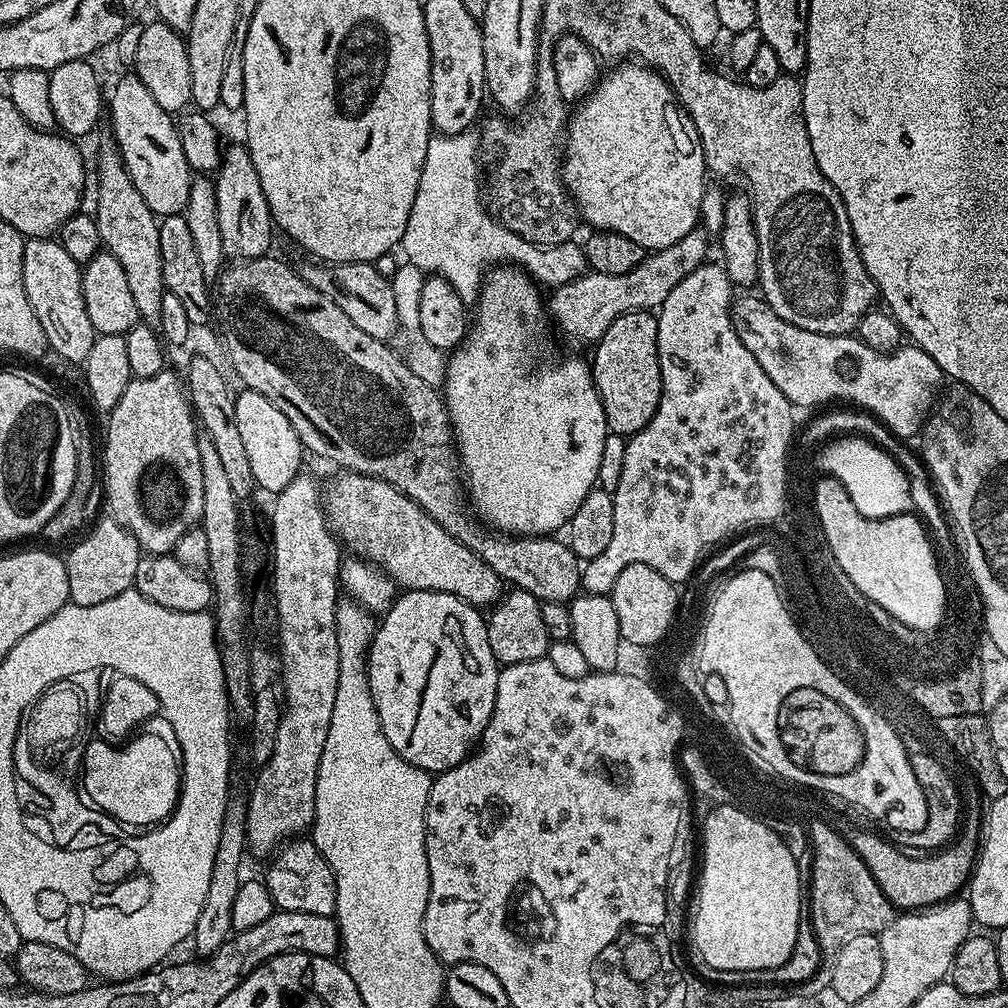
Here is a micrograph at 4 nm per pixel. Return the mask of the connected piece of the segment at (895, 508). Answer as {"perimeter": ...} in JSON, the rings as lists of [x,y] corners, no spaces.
{"perimeter":[[[859,436],[839,437],[825,443],[817,452],[816,466],[823,475],[831,475],[842,482],[850,494],[855,509],[864,517],[890,517],[905,515],[914,510],[913,492],[909,478],[900,469],[896,460],[888,452]]]}

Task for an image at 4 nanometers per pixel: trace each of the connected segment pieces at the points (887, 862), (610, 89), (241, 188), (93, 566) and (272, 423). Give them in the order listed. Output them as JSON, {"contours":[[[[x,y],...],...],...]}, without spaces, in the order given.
{"contours":[[[[977,821],[972,827],[967,827],[962,838],[956,839],[956,848],[952,852],[944,852],[944,856],[936,856],[936,860],[904,860],[897,852],[892,852],[888,844],[880,844],[876,836],[864,836],[864,832],[852,832],[849,838],[850,846],[854,846],[854,854],[866,862],[866,870],[874,874],[874,882],[886,894],[886,898],[897,910],[925,910],[933,904],[942,904],[953,899],[956,892],[969,883],[973,867],[978,855],[978,845],[982,839],[982,826]]],[[[624,62],[621,68],[613,70],[609,76],[601,75],[595,88],[575,105],[570,119],[566,125],[566,155],[562,160],[562,175],[569,196],[572,197],[579,215],[588,224],[593,224],[593,229],[601,232],[617,232],[626,238],[630,238],[638,246],[646,250],[655,250],[674,246],[686,234],[694,231],[700,223],[700,207],[702,206],[702,194],[706,169],[704,166],[704,151],[700,141],[696,139],[693,129],[686,123],[685,113],[682,111],[676,96],[672,93],[670,85],[664,81],[664,77],[658,72],[653,72],[647,66],[641,66],[636,62]]],[[[243,143],[232,144],[223,149],[218,171],[214,176],[216,185],[216,201],[218,202],[218,230],[222,230],[222,250],[225,257],[237,261],[257,260],[259,256],[269,255],[274,233],[272,211],[266,202],[266,194],[262,194],[262,182],[258,182],[258,170],[254,170],[254,162],[250,158],[247,147]]],[[[105,518],[94,524],[87,529],[88,536],[81,535],[71,545],[73,548],[68,556],[63,557],[68,599],[78,606],[98,606],[98,602],[110,602],[110,598],[129,591],[136,583],[138,562],[142,559],[142,549],[136,536],[127,532],[117,520]]],[[[244,390],[241,393],[241,396],[239,393],[235,397],[234,422],[238,422],[238,435],[242,437],[242,443],[250,461],[250,474],[254,474],[256,488],[260,490],[265,488],[269,494],[286,490],[286,486],[290,486],[290,482],[294,482],[294,478],[301,475],[300,463],[303,462],[304,456],[306,457],[306,449],[301,444],[294,426],[290,426],[290,418],[286,418],[286,414],[282,414],[282,410],[278,410],[278,406],[270,402],[270,398],[262,398],[262,394],[251,390]]]]}

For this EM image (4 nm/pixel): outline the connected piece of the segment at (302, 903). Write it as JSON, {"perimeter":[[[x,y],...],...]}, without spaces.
{"perimeter":[[[293,838],[287,841],[267,864],[266,883],[279,911],[335,917],[336,876],[311,838]]]}

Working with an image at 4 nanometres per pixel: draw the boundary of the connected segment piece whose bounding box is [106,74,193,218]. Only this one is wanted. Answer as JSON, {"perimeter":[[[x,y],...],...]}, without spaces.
{"perimeter":[[[135,74],[124,76],[112,88],[112,96],[107,97],[106,112],[112,115],[112,125],[110,131],[112,137],[116,139],[116,144],[120,147],[120,157],[124,159],[126,170],[138,186],[138,194],[146,198],[146,206],[155,212],[157,217],[174,216],[183,213],[188,207],[188,195],[192,185],[193,173],[186,162],[186,154],[182,154],[182,142],[180,141],[180,129],[173,113],[162,110],[158,102],[154,102],[150,90],[142,86],[140,79]]]}

